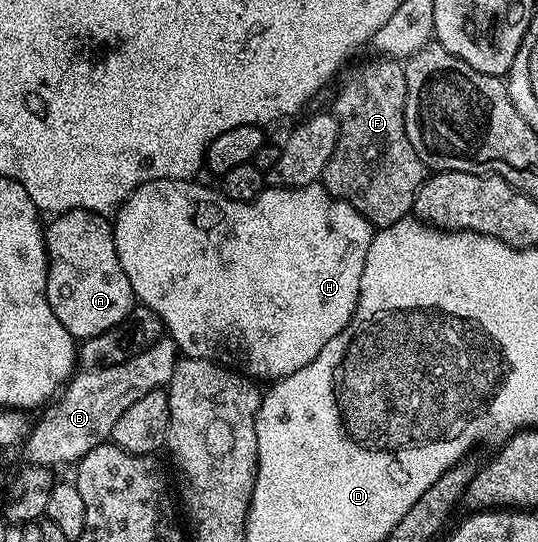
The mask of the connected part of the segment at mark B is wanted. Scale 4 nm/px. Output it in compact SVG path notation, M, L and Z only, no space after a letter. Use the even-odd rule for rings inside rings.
M165 336L159 338L149 350L122 364L97 370L80 370L63 387L59 397L43 411L45 414L37 422L35 419L26 439L27 461L33 466L57 468L63 462L75 464L86 456L86 452L105 445L111 439L114 424L118 424L118 416L122 416L130 404L142 400L146 392L167 387L177 357L176 343Z

